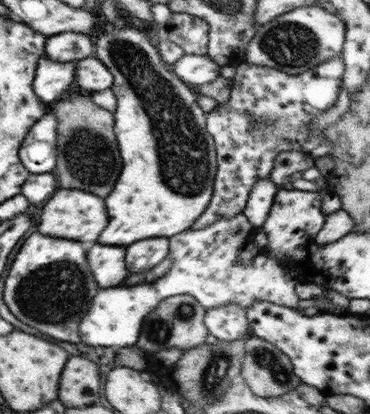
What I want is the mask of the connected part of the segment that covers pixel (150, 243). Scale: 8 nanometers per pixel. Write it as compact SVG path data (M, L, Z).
M167 238L139 240L137 244L131 244L125 252L127 252L125 260L129 272L145 272L165 260L169 252L169 240Z

